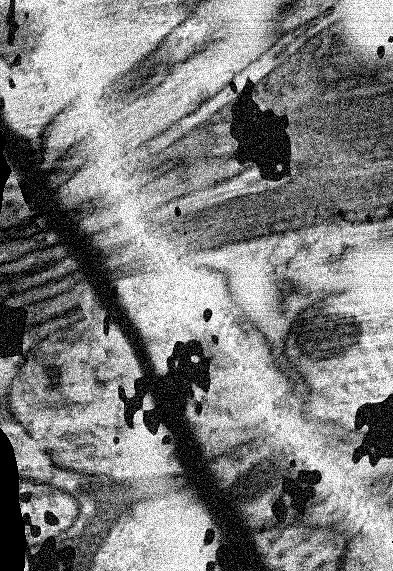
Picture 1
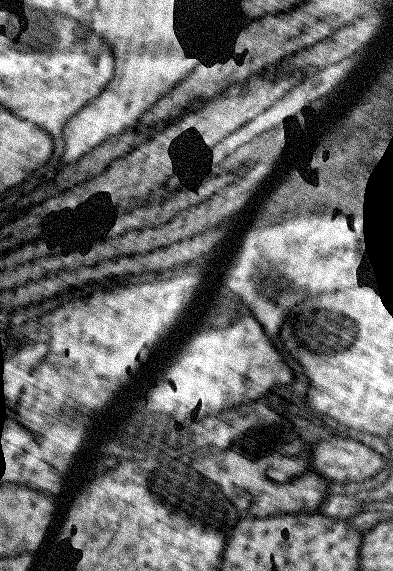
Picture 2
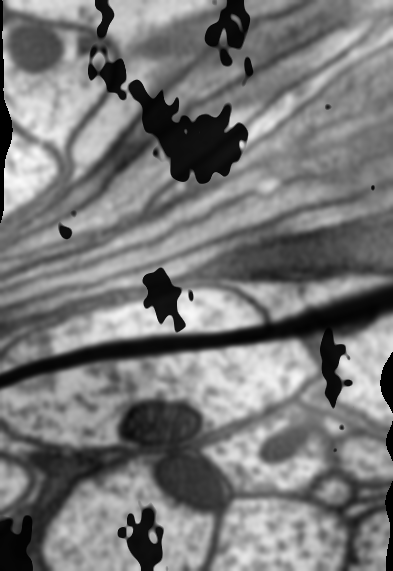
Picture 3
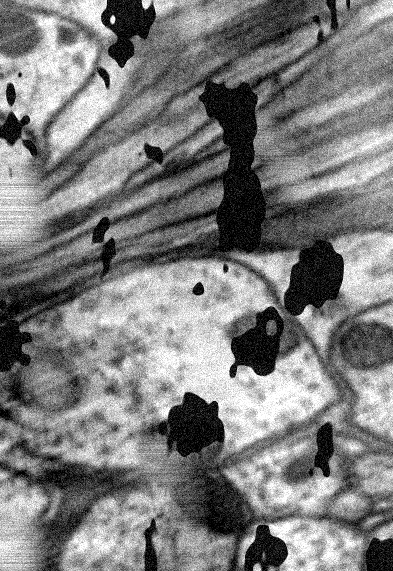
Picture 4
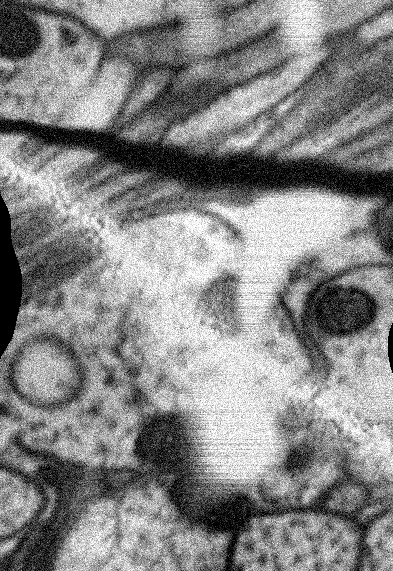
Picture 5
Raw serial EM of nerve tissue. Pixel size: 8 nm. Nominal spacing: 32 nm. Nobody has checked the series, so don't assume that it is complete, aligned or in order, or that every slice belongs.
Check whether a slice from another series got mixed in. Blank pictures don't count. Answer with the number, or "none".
none

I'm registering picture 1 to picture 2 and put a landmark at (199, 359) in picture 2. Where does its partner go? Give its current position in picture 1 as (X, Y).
(222, 398)

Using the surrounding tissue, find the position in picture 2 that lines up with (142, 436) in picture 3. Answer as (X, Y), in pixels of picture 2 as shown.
(129, 443)

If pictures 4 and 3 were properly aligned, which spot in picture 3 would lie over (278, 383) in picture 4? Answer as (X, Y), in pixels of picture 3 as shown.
(257, 365)

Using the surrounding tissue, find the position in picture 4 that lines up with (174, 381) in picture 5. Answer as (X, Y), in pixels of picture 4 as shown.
(175, 393)

